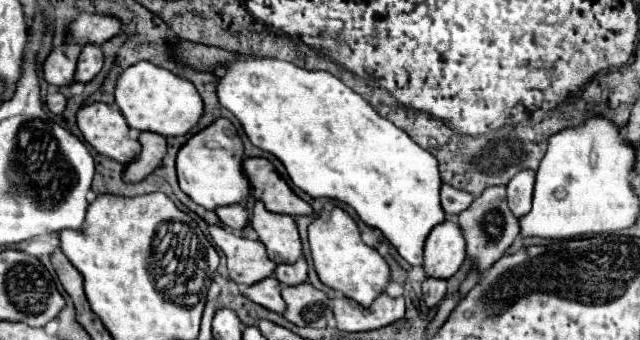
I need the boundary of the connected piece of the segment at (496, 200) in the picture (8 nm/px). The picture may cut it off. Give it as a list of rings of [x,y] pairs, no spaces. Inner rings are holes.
[[[490,187],[482,197],[478,197],[470,209],[462,211],[458,215],[458,225],[466,239],[466,255],[472,259],[472,263],[478,267],[478,273],[484,273],[488,267],[492,267],[516,241],[520,233],[518,219],[508,209],[506,201],[506,187]]]

